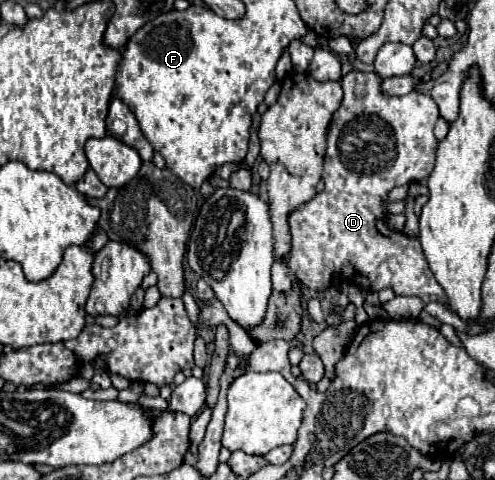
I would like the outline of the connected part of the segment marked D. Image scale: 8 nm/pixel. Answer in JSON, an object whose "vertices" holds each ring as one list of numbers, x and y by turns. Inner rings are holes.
{"vertices":[[353,70,349,72,347,76,343,76,341,80,341,86,343,86,343,102,339,106,339,110,333,114,333,120,329,124,329,132,327,132,327,154,325,154,325,170,323,170,323,182,325,182,325,190,321,194,317,194,317,198,313,200,313,208,297,208,291,216,289,216,289,234,291,234,291,252,287,256,287,266,291,270,291,274,303,282,307,288,313,288,313,290,325,290,329,288,333,282,337,280,353,280,355,286,359,288,365,288,369,292,379,292,383,288,393,288,395,294,401,294,401,296,419,296,423,302,431,302,431,300,437,300,437,302,447,302,447,296,443,292,443,288,437,284,433,272,429,270,427,266,427,260,423,256,423,250,421,250,421,242,419,238,409,238,405,234,399,234,399,232,393,232,391,236,391,230,387,228,385,224,385,212,383,212,383,200,387,198,387,194,395,188,395,186,401,186,401,184,407,184,407,182,419,182,423,178,427,178,431,172,433,172,433,162,435,162,435,150,437,150,437,140,433,136,433,126,435,122,439,120,439,110,437,110,437,104,433,102,433,98,429,98,429,94,425,92,419,92,419,90,413,90,405,96,389,96,385,92,381,92,381,76,375,74,375,72,359,72,359,70]]}

